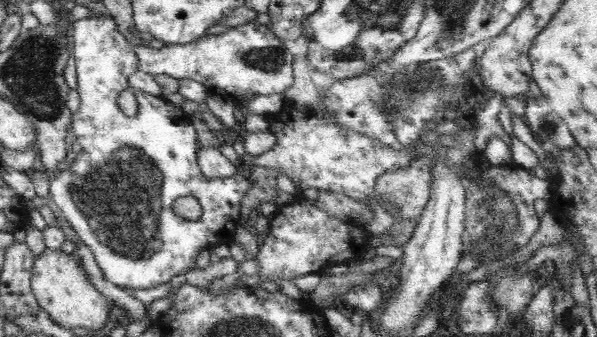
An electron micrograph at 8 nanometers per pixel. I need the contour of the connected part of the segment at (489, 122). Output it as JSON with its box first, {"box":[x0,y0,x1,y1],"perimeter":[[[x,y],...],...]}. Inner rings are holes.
{"box":[472,95,510,153],"perimeter":[[[495,95],[487,101],[483,110],[472,117],[476,127],[474,144],[482,153],[486,149],[486,143],[491,137],[500,137],[508,147],[510,145],[510,136],[502,128],[498,117],[502,103],[501,98]]]}

